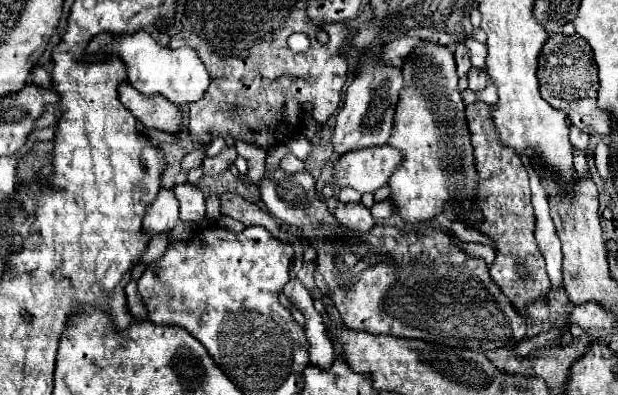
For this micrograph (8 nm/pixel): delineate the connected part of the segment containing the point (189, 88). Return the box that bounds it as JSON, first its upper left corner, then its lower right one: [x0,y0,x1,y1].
[88,32,210,106]

